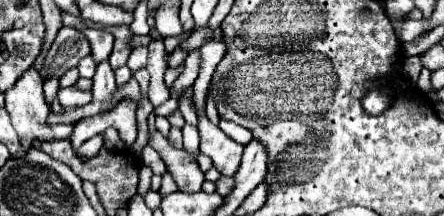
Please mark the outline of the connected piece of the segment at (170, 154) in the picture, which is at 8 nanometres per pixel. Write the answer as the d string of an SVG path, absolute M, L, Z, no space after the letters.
M154 113L148 117L149 141L148 144L162 157L166 169L174 175L174 181L182 193L196 193L202 187L204 173L200 171L198 163L184 149L174 149L166 137L155 127Z

